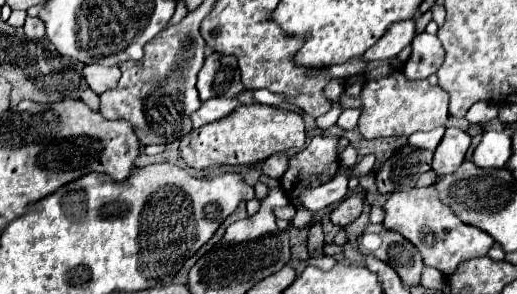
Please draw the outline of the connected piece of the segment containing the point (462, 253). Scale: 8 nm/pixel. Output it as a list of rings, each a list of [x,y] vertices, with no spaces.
[[[433,186],[413,188],[409,192],[395,192],[389,196],[383,208],[385,208],[383,226],[403,234],[419,250],[423,264],[437,268],[443,276],[451,276],[457,270],[457,266],[465,260],[485,256],[489,248],[495,244],[495,240],[487,232],[461,222],[459,216],[451,212],[447,204],[441,202]]]

